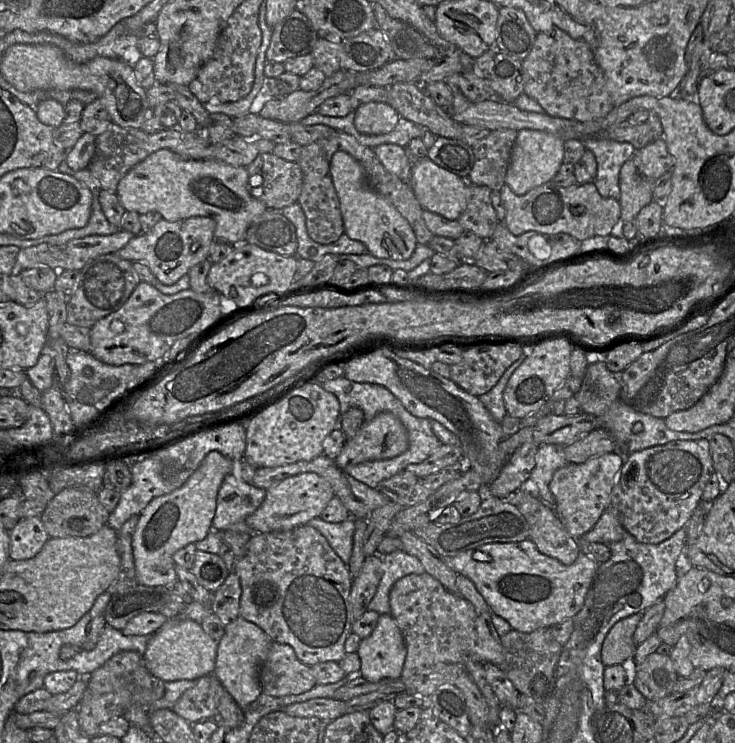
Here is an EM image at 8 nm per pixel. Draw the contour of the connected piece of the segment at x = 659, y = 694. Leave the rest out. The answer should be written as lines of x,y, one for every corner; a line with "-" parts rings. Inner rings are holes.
653,652
649,654
642,663
636,664
636,673
633,683
647,700
659,700
673,692
673,687
678,677
670,655

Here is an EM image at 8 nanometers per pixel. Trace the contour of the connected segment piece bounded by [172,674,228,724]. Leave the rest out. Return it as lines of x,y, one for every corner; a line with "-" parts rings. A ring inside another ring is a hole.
214,674
205,675
181,695
172,711
190,724
212,719
225,693
227,690

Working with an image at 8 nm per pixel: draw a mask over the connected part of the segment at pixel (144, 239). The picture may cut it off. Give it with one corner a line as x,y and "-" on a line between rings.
192,216
175,222
161,219
150,231
134,236
116,254
131,262
145,263
159,282
173,285
193,266
208,258
215,241
215,227
211,217

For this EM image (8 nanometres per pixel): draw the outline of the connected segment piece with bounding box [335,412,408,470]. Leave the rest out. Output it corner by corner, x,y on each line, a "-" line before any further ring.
390,412
365,421
357,434
346,440
335,464
344,470
366,461
391,459
408,448
408,434
402,422

